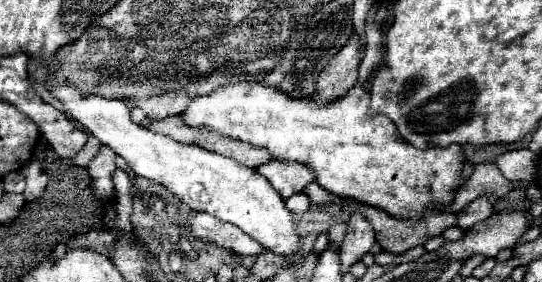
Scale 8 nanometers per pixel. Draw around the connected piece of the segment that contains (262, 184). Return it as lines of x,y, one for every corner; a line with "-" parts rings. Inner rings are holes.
48,85
52,95
70,109
72,117
90,131
102,145
114,149
136,175
164,185
174,197
190,205
194,211
206,211
222,221
234,223
246,235
256,239
266,251
276,255
296,255
300,251
300,235
292,213
286,209
278,191
256,169
234,165
228,157
198,149
194,145
178,145
166,135
152,133
130,121
130,111
122,101
98,95
80,95
76,85

